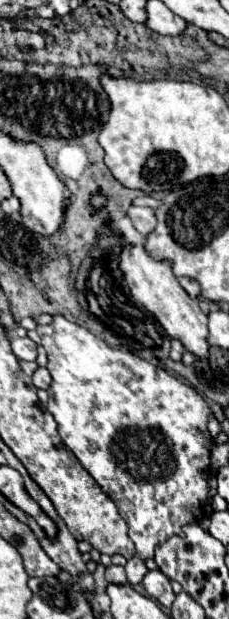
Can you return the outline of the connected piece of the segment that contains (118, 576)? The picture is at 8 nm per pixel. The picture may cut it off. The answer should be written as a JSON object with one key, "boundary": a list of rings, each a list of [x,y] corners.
{"boundary":[[[109,565],[109,567],[105,567],[105,579],[107,579],[109,583],[119,583],[119,585],[127,583],[125,569],[119,567],[119,565]]]}

